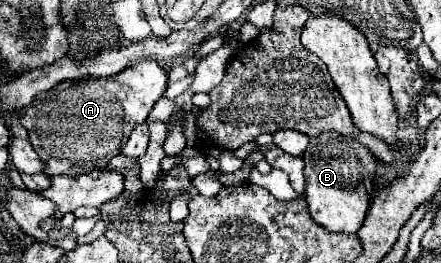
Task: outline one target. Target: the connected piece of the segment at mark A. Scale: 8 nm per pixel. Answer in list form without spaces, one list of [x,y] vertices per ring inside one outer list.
[[[144,60],[134,66],[124,68],[122,72],[106,78],[80,78],[80,80],[66,80],[54,86],[48,92],[38,94],[32,104],[24,110],[22,126],[28,130],[30,142],[38,156],[48,164],[48,176],[56,174],[84,174],[96,168],[106,168],[108,162],[120,154],[124,148],[128,136],[126,132],[132,130],[134,124],[146,122],[152,106],[158,102],[158,98],[164,96],[168,88],[168,72],[156,62],[156,60]]]

